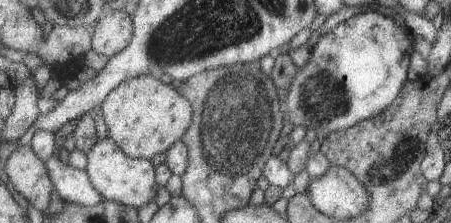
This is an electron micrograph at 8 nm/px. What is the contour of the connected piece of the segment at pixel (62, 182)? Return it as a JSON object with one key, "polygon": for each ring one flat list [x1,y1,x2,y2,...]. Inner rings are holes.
{"polygon":[[55,154,51,155,44,164,48,169,54,189,57,190,64,203,77,203,83,207,93,207,101,203,102,197,93,187,85,170,75,169,63,163]]}

